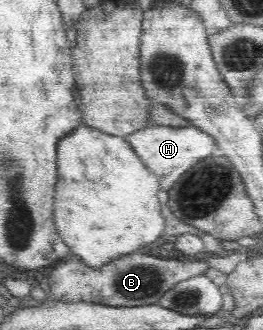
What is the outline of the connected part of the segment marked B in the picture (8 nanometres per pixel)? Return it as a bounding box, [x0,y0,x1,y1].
[50,253,208,307]

